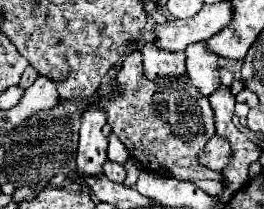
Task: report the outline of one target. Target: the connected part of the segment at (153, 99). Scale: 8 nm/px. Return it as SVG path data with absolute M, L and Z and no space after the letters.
M132 51L124 57L116 81L120 95L108 97L102 105L108 113L108 125L142 169L180 181L224 181L222 173L200 163L200 151L204 151L208 139L216 135L214 111L208 97L200 95L192 81L188 81L188 75L160 77L152 81L142 71L142 53Z

